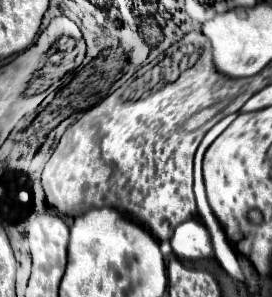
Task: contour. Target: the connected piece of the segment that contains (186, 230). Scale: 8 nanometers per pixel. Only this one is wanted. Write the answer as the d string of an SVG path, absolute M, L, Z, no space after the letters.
M186 220L182 222L172 238L170 238L172 250L178 258L186 260L200 260L200 258L212 258L212 244L210 234L206 226L198 220Z

